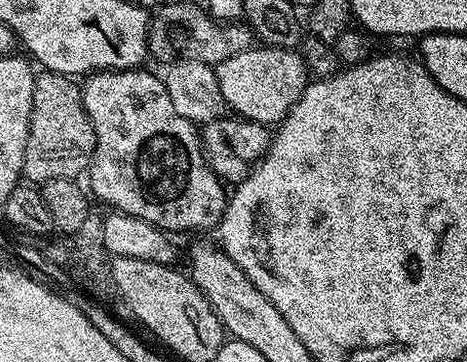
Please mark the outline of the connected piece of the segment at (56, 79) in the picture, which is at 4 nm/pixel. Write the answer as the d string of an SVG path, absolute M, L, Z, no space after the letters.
M46 71L40 72L35 79L35 86L33 87L33 107L31 108L31 118L29 119L29 139L25 143L25 159L23 160L23 177L31 183L42 183L49 179L65 179L66 177L75 179L80 175L78 173L86 174L91 164L91 156L95 150L95 132L93 131L93 123L89 119L89 115L83 106L83 94L80 86L74 80L60 73L48 73Z

